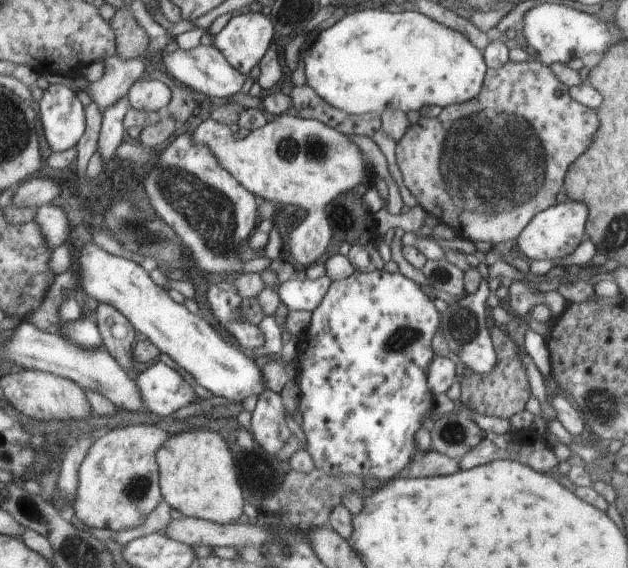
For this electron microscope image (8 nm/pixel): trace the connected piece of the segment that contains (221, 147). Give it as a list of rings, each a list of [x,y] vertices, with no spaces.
[[[285,114],[271,117],[262,127],[253,129],[243,139],[234,139],[232,134],[234,133],[230,131],[227,124],[212,117],[201,121],[192,133],[194,142],[207,145],[219,161],[222,161],[222,165],[254,195],[275,205],[294,205],[300,210],[307,211],[308,215],[301,228],[289,235],[288,249],[297,268],[306,269],[323,260],[324,252],[331,242],[331,227],[327,221],[324,221],[324,215],[322,215],[326,209],[326,203],[330,203],[338,195],[348,193],[356,186],[366,184],[367,181],[370,183],[368,189],[375,187],[376,178],[368,171],[369,165],[362,150],[351,140],[350,136],[324,125],[321,121]]]

